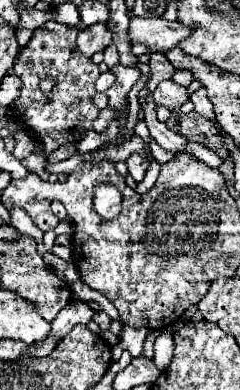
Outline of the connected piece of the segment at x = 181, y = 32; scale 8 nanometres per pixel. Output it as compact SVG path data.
M130 18L128 28L132 42L142 42L150 48L150 52L162 52L178 46L188 34L192 34L190 26L182 22L168 22L166 18Z

